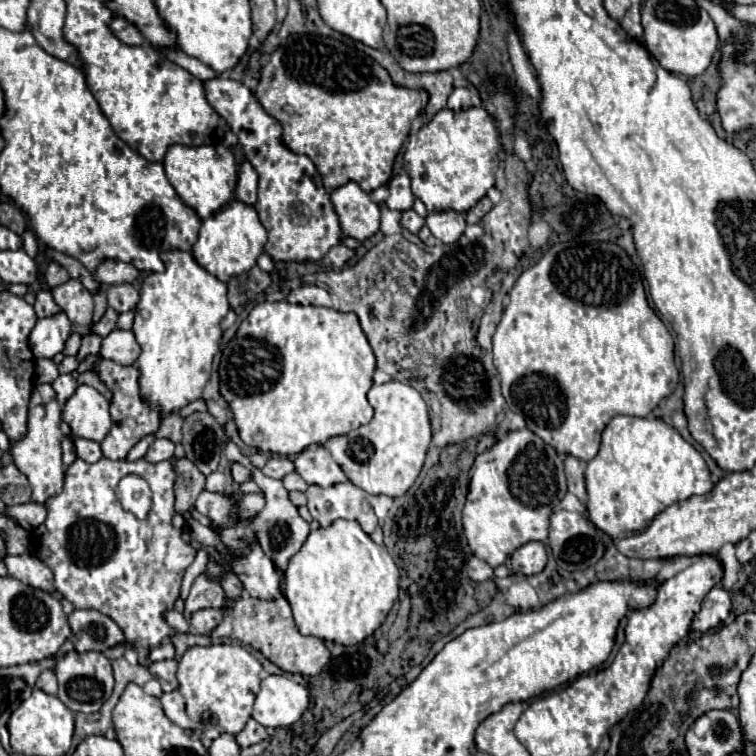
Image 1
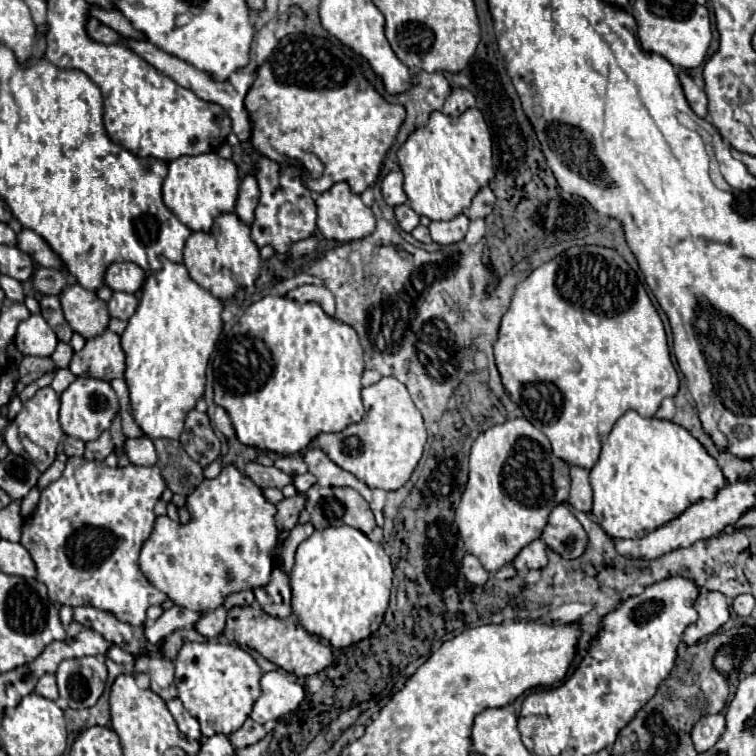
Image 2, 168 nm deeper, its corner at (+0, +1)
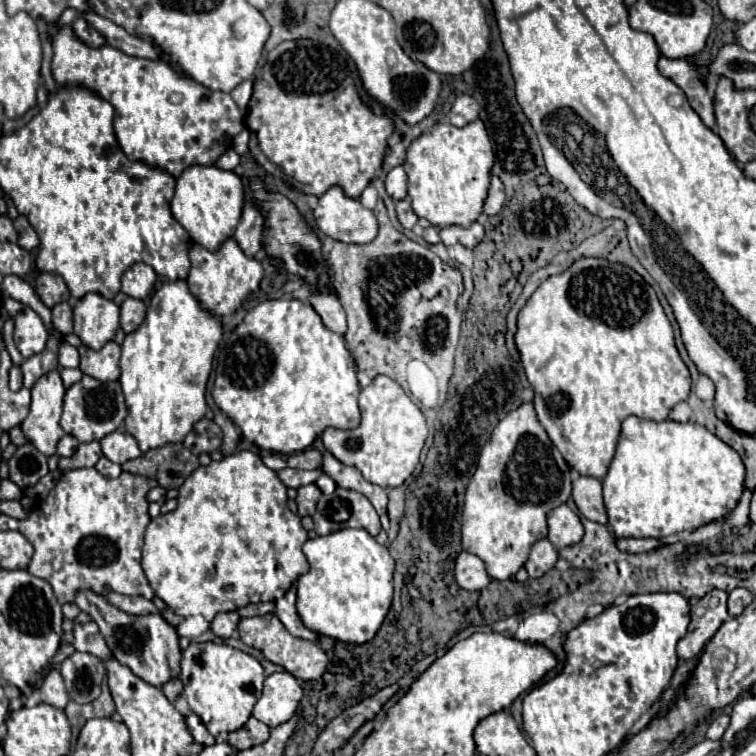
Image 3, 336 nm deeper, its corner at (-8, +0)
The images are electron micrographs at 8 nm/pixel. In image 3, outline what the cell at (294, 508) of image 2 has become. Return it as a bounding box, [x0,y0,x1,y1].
[297,483,321,517]

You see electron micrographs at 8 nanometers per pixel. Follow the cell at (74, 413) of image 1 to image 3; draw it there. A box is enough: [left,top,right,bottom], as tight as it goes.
[61,375,125,443]

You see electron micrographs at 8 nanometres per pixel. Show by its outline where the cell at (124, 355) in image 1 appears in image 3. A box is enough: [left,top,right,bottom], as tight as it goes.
[81,341,121,381]

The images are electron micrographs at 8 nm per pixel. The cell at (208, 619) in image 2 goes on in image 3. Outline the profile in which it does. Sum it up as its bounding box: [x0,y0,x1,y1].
[211,611,241,639]

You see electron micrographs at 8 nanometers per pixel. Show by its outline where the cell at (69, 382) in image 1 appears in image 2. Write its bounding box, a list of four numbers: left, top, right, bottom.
[51,368,75,394]

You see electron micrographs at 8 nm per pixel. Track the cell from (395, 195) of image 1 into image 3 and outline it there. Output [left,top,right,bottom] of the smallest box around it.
[385,167,407,201]

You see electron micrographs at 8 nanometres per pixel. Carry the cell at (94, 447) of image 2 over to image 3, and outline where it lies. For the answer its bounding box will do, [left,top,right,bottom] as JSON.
[57,441,101,471]

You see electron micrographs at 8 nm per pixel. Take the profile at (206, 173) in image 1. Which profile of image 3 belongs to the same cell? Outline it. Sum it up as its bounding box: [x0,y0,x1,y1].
[171,165,243,251]

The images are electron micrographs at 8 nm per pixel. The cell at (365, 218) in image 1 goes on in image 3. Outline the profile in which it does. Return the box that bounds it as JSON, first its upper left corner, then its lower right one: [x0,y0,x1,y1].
[313,187,377,243]

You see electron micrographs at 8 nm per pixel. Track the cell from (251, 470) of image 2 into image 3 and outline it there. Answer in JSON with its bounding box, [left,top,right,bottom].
[279,469,323,489]

